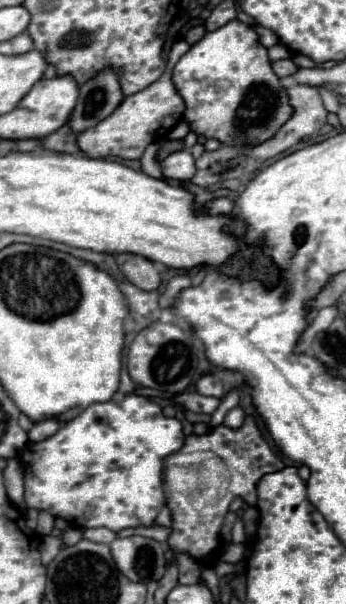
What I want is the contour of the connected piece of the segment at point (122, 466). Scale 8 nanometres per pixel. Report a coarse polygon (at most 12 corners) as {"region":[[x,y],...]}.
{"region":[[137,394],[19,452],[25,502],[155,526],[177,418]]}

